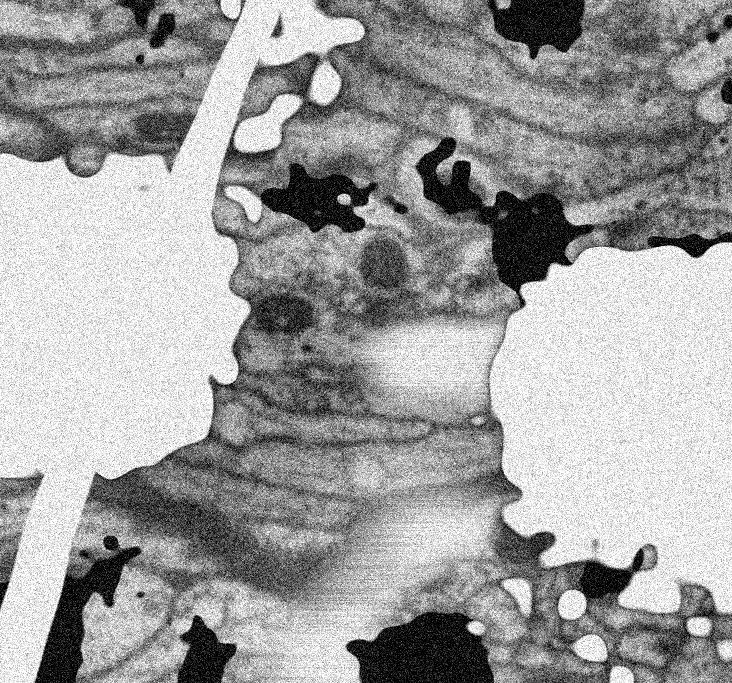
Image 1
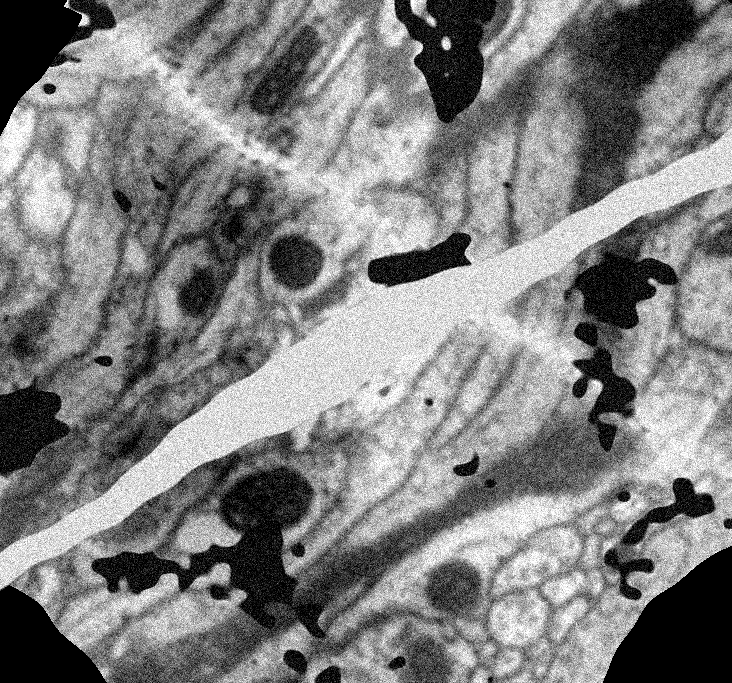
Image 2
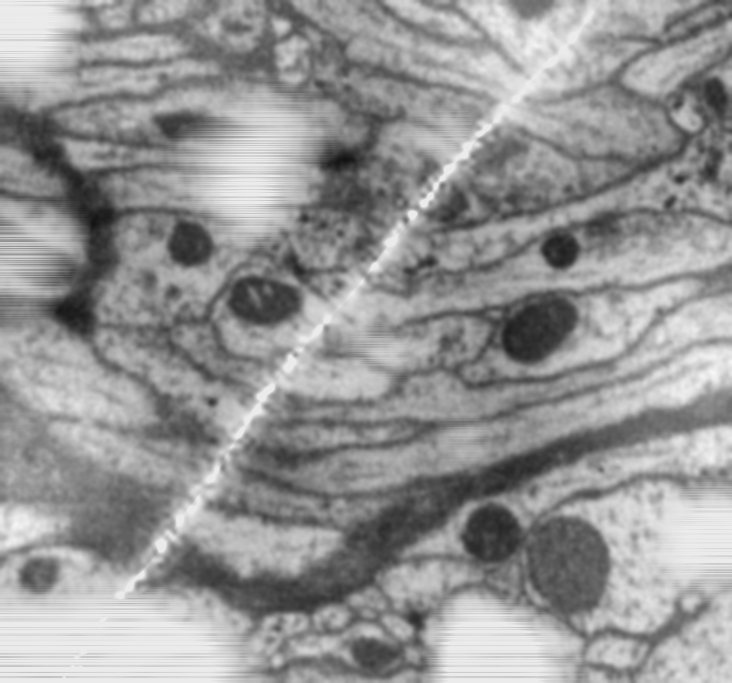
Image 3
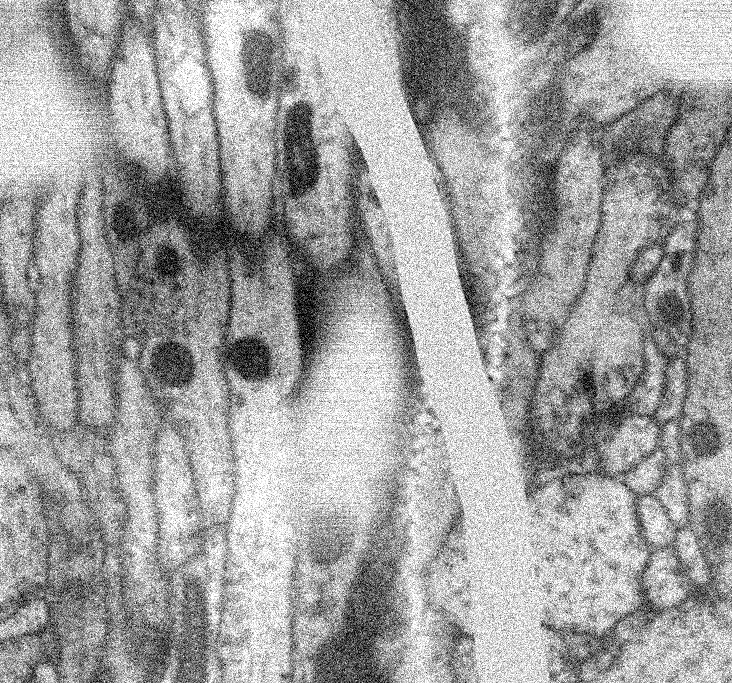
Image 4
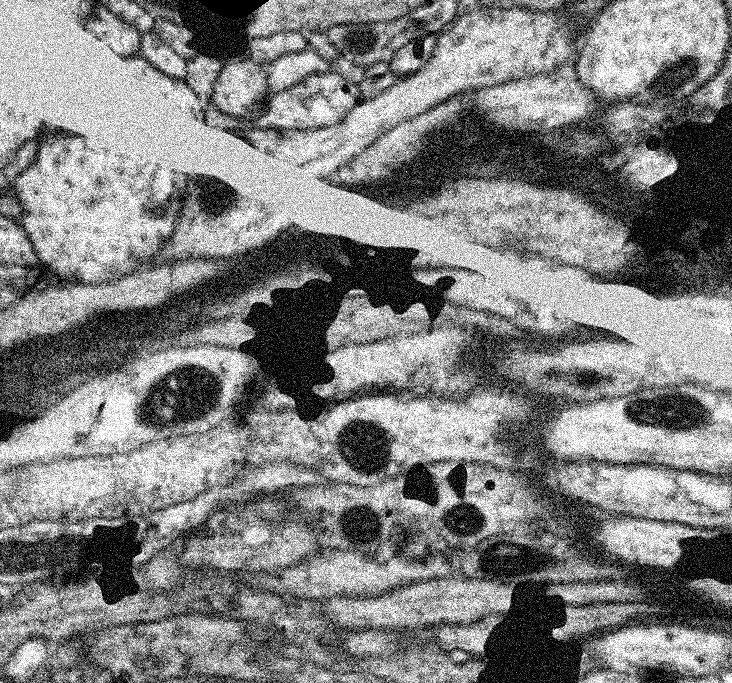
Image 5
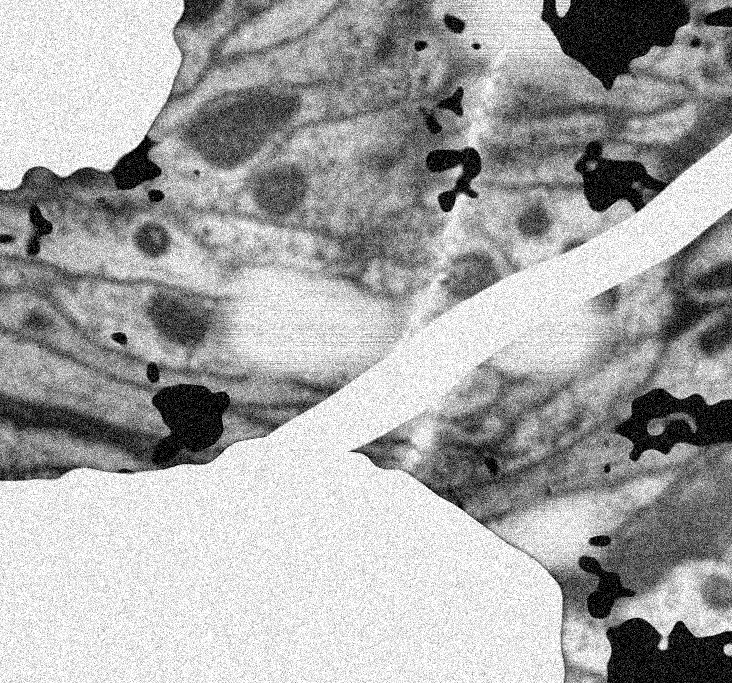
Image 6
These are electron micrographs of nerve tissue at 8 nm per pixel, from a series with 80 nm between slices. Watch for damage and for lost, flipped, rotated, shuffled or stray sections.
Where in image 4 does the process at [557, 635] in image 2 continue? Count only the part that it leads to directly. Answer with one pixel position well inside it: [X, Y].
[670, 408]

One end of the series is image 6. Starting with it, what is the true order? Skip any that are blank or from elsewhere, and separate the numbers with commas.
6, 3, 1, 2, 5, 4

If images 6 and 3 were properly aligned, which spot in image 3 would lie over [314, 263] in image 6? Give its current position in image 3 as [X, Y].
[401, 269]

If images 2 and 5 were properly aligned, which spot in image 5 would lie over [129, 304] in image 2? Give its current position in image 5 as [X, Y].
[239, 586]

